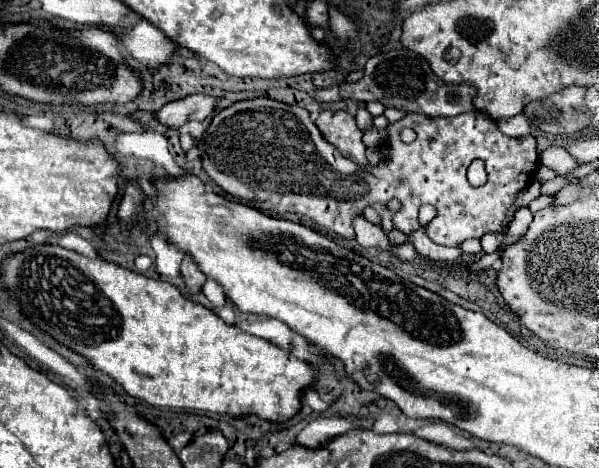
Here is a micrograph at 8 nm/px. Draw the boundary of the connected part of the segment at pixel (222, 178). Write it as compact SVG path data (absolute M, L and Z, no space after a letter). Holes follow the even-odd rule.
M259 97L251 101L233 103L229 109L217 113L217 117L213 117L211 127L197 143L197 147L201 151L203 169L229 195L239 197L243 201L255 201L257 207L271 211L275 215L303 213L317 225L323 225L345 239L355 237L353 217L361 215L363 209L373 203L385 205L389 199L397 197L401 201L401 209L393 213L393 223L403 233L411 233L421 227L417 221L419 207L431 203L437 207L439 215L425 227L425 231L433 243L445 247L459 247L465 239L471 237L481 239L487 233L499 231L505 221L507 209L513 205L517 193L523 187L527 187L539 165L535 139L531 135L521 139L505 137L497 129L497 125L493 125L493 119L475 111L449 119L429 119L419 113L409 113L401 121L387 127L387 137L391 145L389 161L381 161L377 167L371 165L361 167L351 159L345 159L331 143L327 143L321 137L321 131L311 121L307 109ZM403 127L411 127L417 133L417 139L413 143L403 143L399 139ZM475 159L485 161L487 183L481 187L473 187L467 181L467 167Z

